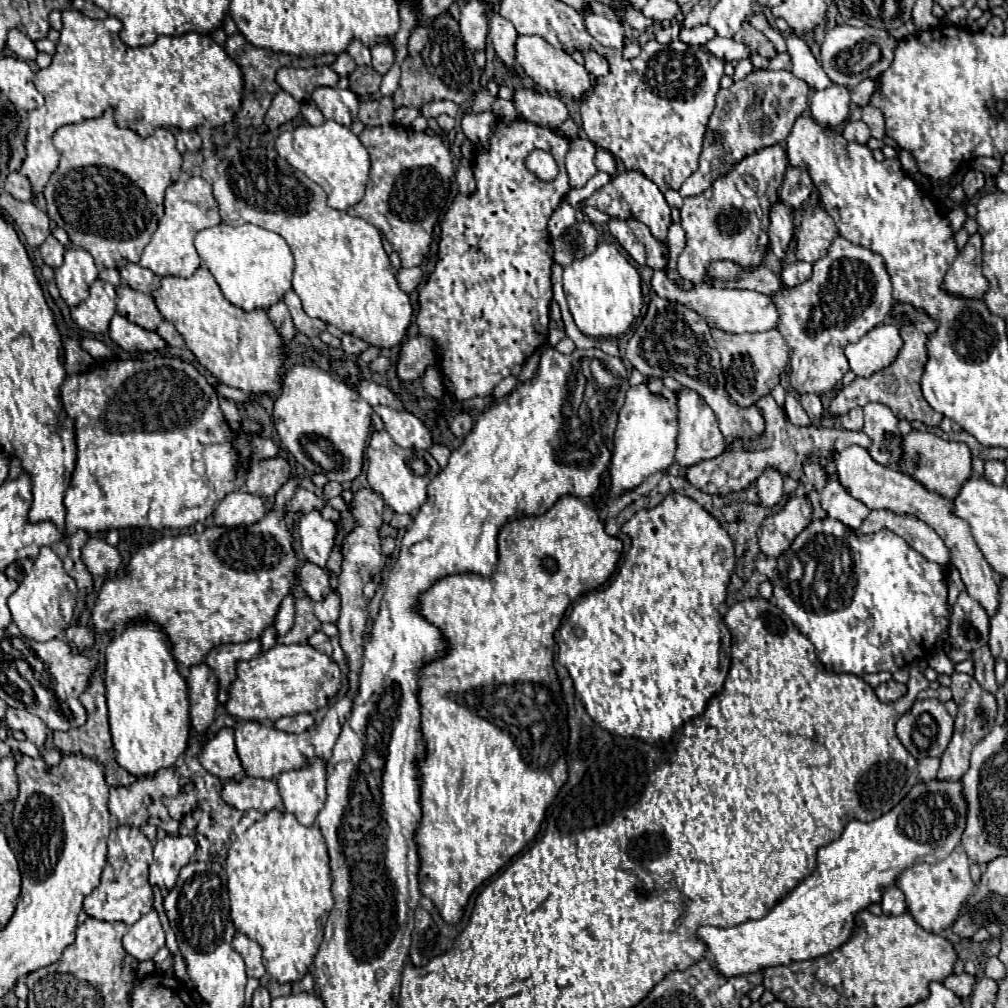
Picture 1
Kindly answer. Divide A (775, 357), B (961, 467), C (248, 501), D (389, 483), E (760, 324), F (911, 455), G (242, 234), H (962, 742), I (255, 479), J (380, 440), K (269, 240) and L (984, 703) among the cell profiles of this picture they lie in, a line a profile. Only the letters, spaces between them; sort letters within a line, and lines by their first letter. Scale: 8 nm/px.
A
B F
C
D J
E
G K
H L
I

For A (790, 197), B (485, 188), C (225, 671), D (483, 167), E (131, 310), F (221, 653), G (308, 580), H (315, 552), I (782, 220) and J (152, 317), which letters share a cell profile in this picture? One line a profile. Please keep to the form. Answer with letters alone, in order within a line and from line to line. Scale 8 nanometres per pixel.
A
B D
C F
E J
G
H
I

